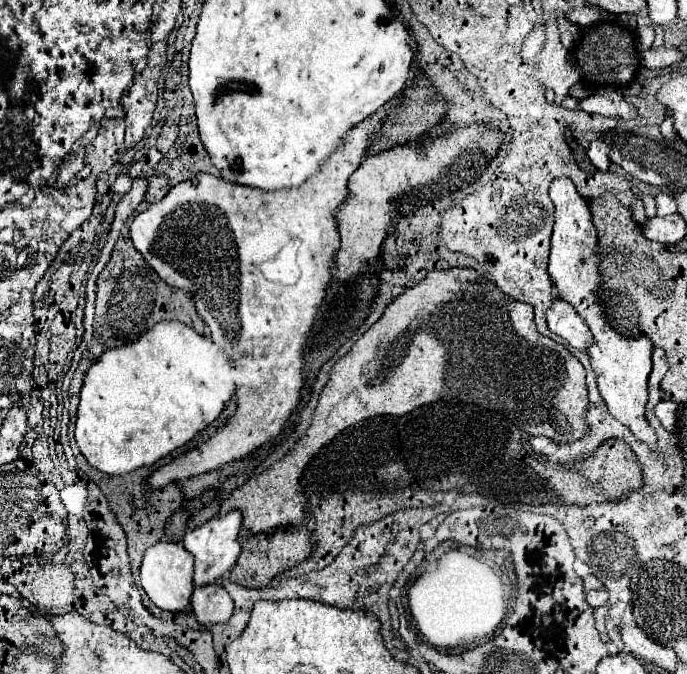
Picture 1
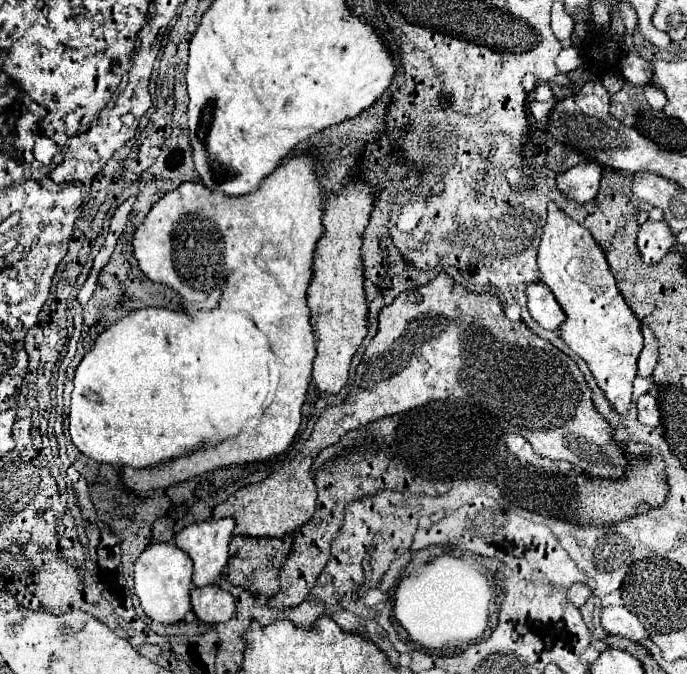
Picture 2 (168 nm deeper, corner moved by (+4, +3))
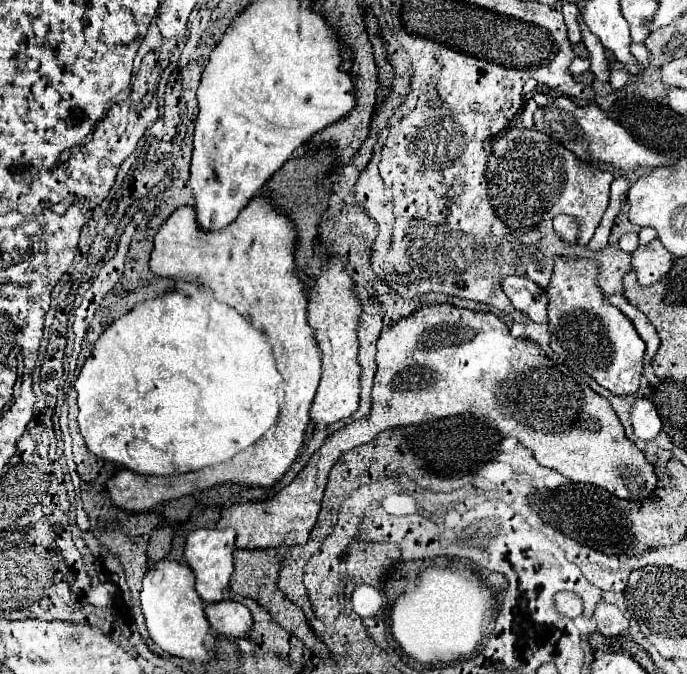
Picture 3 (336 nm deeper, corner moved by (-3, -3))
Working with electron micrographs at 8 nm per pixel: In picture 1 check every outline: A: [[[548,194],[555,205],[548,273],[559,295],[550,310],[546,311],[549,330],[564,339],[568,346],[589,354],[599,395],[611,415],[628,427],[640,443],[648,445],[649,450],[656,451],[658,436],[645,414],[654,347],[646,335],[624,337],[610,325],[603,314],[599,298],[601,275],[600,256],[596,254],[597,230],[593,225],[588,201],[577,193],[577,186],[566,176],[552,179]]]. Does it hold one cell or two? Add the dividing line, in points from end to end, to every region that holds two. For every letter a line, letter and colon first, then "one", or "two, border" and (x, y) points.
A: two, border (559, 298), (564, 299), (573, 307), (589, 329), (593, 341), (586, 351)

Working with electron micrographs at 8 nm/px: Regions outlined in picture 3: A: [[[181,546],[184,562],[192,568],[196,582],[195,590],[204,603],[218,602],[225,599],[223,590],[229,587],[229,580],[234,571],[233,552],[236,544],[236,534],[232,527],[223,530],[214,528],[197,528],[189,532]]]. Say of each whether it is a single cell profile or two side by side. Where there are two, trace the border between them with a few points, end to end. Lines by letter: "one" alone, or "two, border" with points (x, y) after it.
A: one

